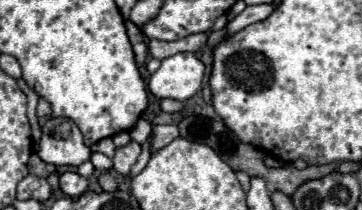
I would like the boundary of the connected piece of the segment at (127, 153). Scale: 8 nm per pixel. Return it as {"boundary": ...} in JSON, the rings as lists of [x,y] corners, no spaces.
{"boundary":[[[130,142],[130,144],[124,146],[124,148],[118,148],[118,150],[116,150],[116,156],[112,158],[112,160],[114,160],[114,170],[116,170],[118,174],[126,176],[126,174],[130,172],[130,168],[134,166],[136,158],[140,156],[140,152],[142,152],[142,148],[140,148],[140,144],[136,144],[136,142]]]}

